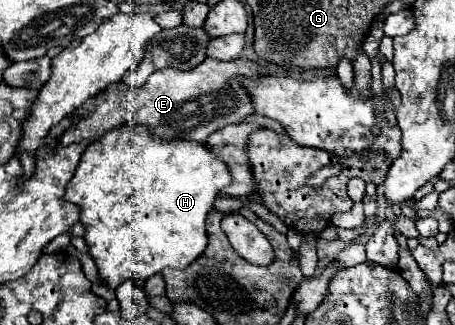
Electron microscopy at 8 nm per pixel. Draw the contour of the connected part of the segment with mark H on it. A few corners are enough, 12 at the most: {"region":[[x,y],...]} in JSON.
{"region":[[123,125],[63,199],[117,289],[207,247],[229,185],[205,143]]}

